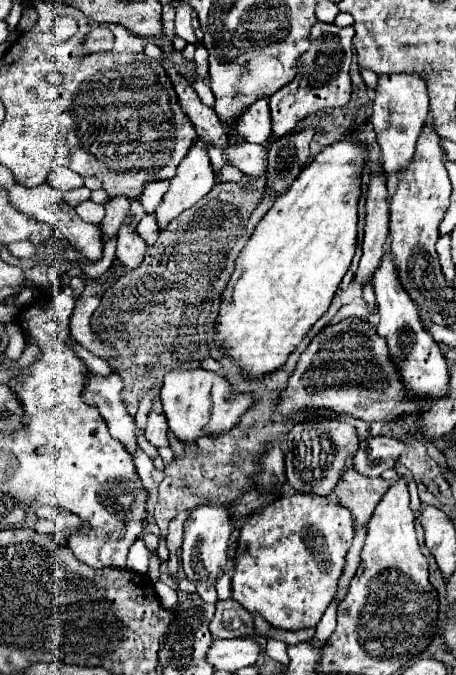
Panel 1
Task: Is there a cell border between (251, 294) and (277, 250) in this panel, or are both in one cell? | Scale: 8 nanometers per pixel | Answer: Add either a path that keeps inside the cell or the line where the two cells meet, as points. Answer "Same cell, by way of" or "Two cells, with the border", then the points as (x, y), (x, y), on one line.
Same cell, by way of (261, 269)

